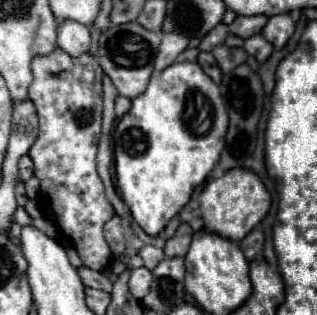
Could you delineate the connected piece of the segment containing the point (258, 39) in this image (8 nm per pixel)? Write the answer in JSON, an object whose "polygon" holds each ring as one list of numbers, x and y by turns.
{"polygon":[[256,34,248,40,244,40,244,50,246,50,248,56,254,56,258,60,258,64,262,64,262,62,266,62,266,58,272,54,274,48,272,48,270,42,264,40,262,34]]}

